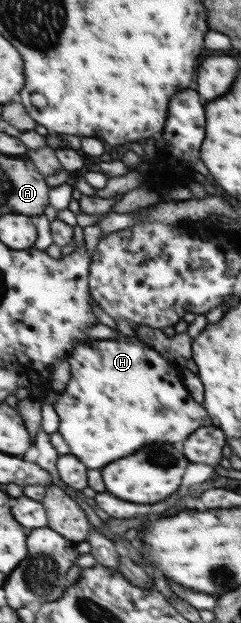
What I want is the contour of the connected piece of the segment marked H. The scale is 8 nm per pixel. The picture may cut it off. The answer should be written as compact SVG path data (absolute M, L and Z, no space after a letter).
M117 333L116 338L92 340L73 349L73 353L66 357L72 366L72 379L53 405L60 417L59 433L70 447L70 453L86 463L89 469L102 469L116 459L132 455L142 445L158 441L183 442L198 428L211 425L204 407L192 401L180 377L174 377L176 367L173 364L136 336Z

